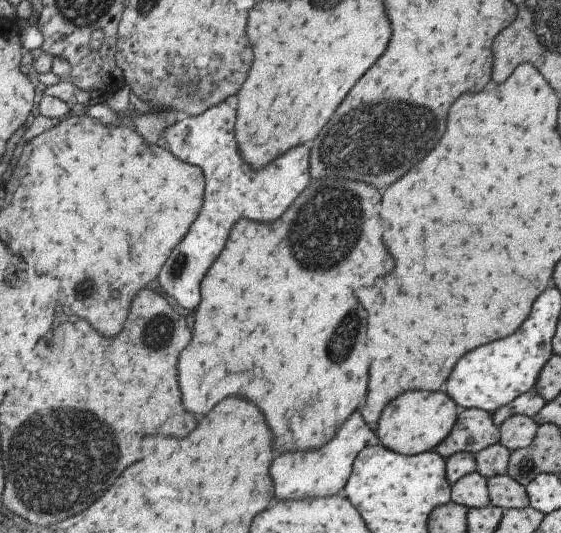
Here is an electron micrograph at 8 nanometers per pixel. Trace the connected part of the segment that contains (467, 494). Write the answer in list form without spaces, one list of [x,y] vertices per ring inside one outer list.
[[[468,472],[450,485],[450,501],[467,508],[488,506],[490,499],[486,488],[486,480],[478,472]]]

